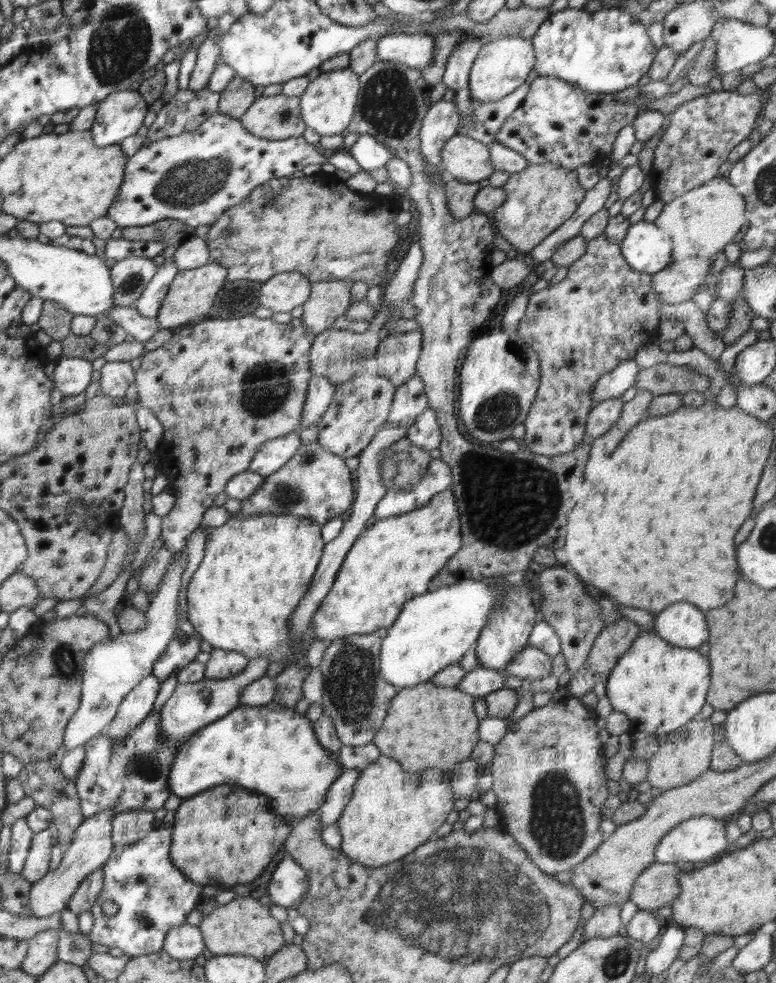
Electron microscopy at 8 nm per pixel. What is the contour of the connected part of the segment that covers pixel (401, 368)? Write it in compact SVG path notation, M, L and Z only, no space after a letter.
M421 330L392 333L379 342L375 350L378 374L398 388L416 375L416 365L421 351Z

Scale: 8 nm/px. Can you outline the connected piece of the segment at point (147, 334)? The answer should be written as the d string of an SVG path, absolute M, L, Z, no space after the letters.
M118 306L108 309L105 314L110 320L119 324L138 342L146 342L161 329L156 318L144 318L134 306Z

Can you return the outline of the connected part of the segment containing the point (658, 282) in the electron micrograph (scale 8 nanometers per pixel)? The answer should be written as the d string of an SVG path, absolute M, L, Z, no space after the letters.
M694 256L671 262L653 274L653 291L658 293L659 300L665 304L680 304L690 300L703 285L714 259L714 256Z

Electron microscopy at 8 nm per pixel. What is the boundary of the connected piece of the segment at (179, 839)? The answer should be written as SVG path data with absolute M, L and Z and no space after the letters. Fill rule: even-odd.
M220 784L182 800L175 810L170 847L172 862L190 881L202 886L211 885L224 889L228 886L228 888L234 889L236 884L247 884L256 880L274 858L274 842L276 842L276 852L278 852L284 848L285 840L293 829L293 824L284 819L280 813L275 812L274 808L271 798L255 793L252 796L240 784ZM248 816L254 816L256 820L264 821L262 821L262 825L258 826L242 824L244 820L248 820ZM248 830L252 832L252 836L244 836L244 832L248 832Z

